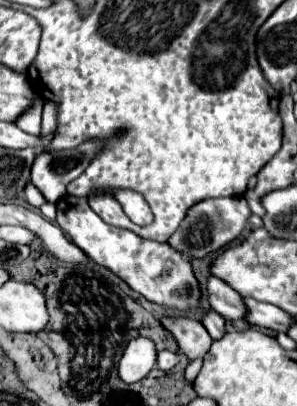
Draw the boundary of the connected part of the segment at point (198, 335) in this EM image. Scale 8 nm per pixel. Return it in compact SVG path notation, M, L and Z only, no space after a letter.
M164 317L162 325L174 335L180 351L184 351L188 355L188 359L204 357L208 353L208 347L212 345L212 337L208 335L208 331L204 329L204 325L198 319Z

